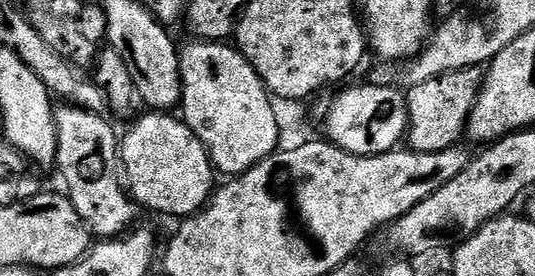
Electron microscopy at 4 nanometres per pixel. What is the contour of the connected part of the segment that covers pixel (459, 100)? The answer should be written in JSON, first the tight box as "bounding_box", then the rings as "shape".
{"bounding_box":[407,67,484,153],"shape":[[[467,67],[461,71],[448,71],[437,79],[422,81],[422,85],[407,88],[407,146],[418,153],[438,153],[457,146],[465,134],[468,118],[483,84],[484,71],[478,67]]]}

